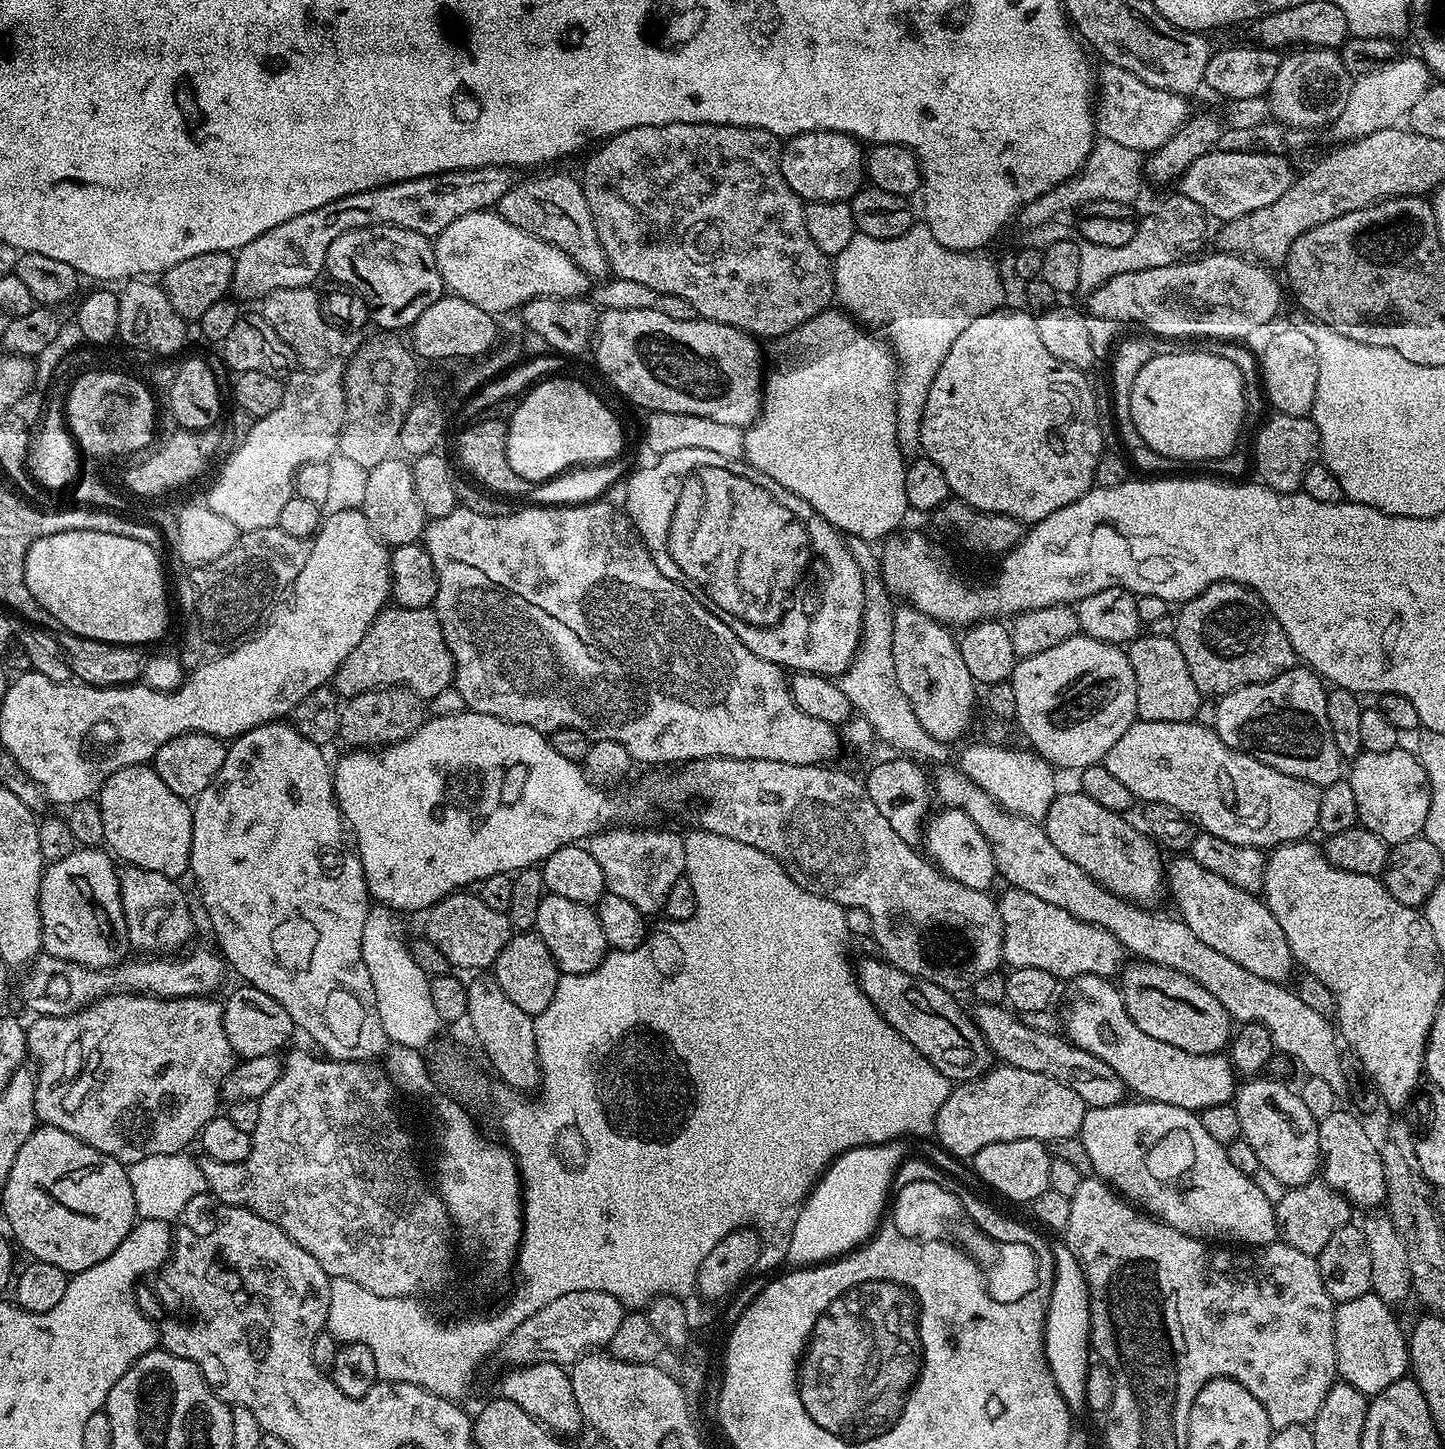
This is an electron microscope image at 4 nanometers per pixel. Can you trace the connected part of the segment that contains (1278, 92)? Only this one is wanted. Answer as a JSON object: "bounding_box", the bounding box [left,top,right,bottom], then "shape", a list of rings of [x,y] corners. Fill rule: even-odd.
{"bounding_box":[1270,48,1354,130],"shape":[[[1304,48],[1293,51],[1281,59],[1270,86],[1270,113],[1276,122],[1292,128],[1318,130],[1320,126],[1330,126],[1342,114],[1353,83],[1354,78],[1342,65],[1335,49]]]}

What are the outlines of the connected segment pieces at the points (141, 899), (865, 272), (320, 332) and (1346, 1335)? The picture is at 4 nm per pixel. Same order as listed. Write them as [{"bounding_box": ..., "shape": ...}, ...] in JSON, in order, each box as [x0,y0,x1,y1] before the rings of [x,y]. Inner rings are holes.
[{"bounding_box":[119,867,194,954],"shape":[[[125,867],[119,873],[120,897],[124,907],[124,917],[128,927],[128,942],[133,949],[137,948],[140,954],[176,954],[191,936],[194,936],[194,927],[185,890],[179,888],[177,881],[171,876],[163,876],[154,870],[145,868]]]},{"bounding_box":[832,222,1004,462],"shape":[[[916,222],[913,223],[908,231],[902,233],[901,236],[895,236],[889,240],[858,234],[852,239],[850,246],[846,246],[846,250],[842,250],[834,258],[832,277],[834,278],[834,286],[836,287],[834,296],[838,304],[839,300],[841,304],[839,304],[839,307],[845,313],[855,317],[861,325],[867,326],[869,329],[880,330],[876,328],[885,328],[888,331],[889,337],[887,336],[887,339],[890,341],[890,347],[898,361],[898,379],[896,382],[896,445],[905,461],[911,462],[917,456],[921,455],[922,414],[926,410],[926,394],[930,394],[930,382],[934,382],[934,374],[938,374],[938,370],[942,366],[946,354],[950,354],[950,346],[954,346],[954,338],[958,338],[958,334],[962,334],[962,330],[966,330],[966,326],[970,326],[970,322],[974,322],[974,318],[984,316],[988,312],[995,312],[1003,305],[1000,303],[1004,300],[1004,280],[1000,277],[1000,272],[996,269],[995,262],[988,256],[980,255],[984,254],[976,250],[971,252],[953,252],[950,248],[943,248],[934,238],[934,234],[928,228],[927,223]]]},{"bounding_box":[262,287,346,370],"shape":[[[315,287],[306,288],[283,288],[277,292],[272,292],[263,297],[262,315],[274,330],[278,330],[278,338],[290,346],[296,355],[296,363],[301,369],[311,370],[321,368],[323,364],[331,364],[337,359],[336,355],[340,352],[346,340],[345,333],[339,328],[335,328],[322,314],[320,305],[321,293],[315,292]]]},{"bounding_box":[1334,1292,1410,1396],"shape":[[[1367,1292],[1362,1298],[1354,1298],[1345,1304],[1336,1304],[1334,1308],[1334,1346],[1336,1347],[1336,1375],[1341,1381],[1354,1386],[1365,1396],[1377,1396],[1386,1386],[1405,1379],[1410,1368],[1408,1345],[1405,1333],[1400,1333],[1400,1324],[1391,1307],[1376,1297],[1375,1292]]]}]

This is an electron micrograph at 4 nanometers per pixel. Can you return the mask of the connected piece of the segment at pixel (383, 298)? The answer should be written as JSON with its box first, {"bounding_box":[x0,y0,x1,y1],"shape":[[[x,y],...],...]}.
{"bounding_box":[324,224,446,330],"shape":[[[377,224],[375,228],[352,228],[346,234],[330,242],[324,263],[327,275],[332,275],[337,285],[343,286],[358,295],[368,304],[370,320],[380,330],[411,329],[424,310],[445,295],[446,285],[438,270],[436,249],[429,237],[418,234],[409,228],[396,228],[392,224]]]}

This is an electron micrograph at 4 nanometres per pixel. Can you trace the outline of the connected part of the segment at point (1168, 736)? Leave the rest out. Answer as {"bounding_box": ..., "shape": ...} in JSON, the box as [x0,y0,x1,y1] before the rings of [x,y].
{"bounding_box":[1102,719,1320,850],"shape":[[[1137,719],[1126,730],[1126,734],[1122,734],[1122,738],[1118,738],[1114,746],[1110,746],[1102,763],[1106,770],[1110,770],[1110,774],[1114,774],[1114,778],[1119,778],[1126,790],[1132,792],[1137,801],[1149,804],[1162,802],[1179,808],[1188,813],[1203,831],[1231,844],[1271,850],[1281,844],[1291,844],[1311,837],[1311,832],[1317,831],[1320,801],[1320,788],[1317,785],[1290,774],[1282,774],[1269,764],[1263,764],[1258,758],[1226,746],[1226,742],[1222,742],[1215,730],[1200,723],[1191,720],[1150,722]]]}

